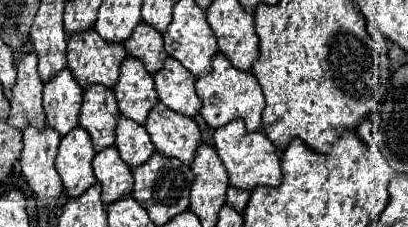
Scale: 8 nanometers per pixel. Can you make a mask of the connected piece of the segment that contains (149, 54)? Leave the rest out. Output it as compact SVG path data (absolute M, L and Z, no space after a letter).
M140 22L136 26L134 34L124 42L124 48L132 58L140 58L150 74L156 74L156 70L160 70L164 66L164 60L168 58L168 54L164 52L162 34L146 22Z

